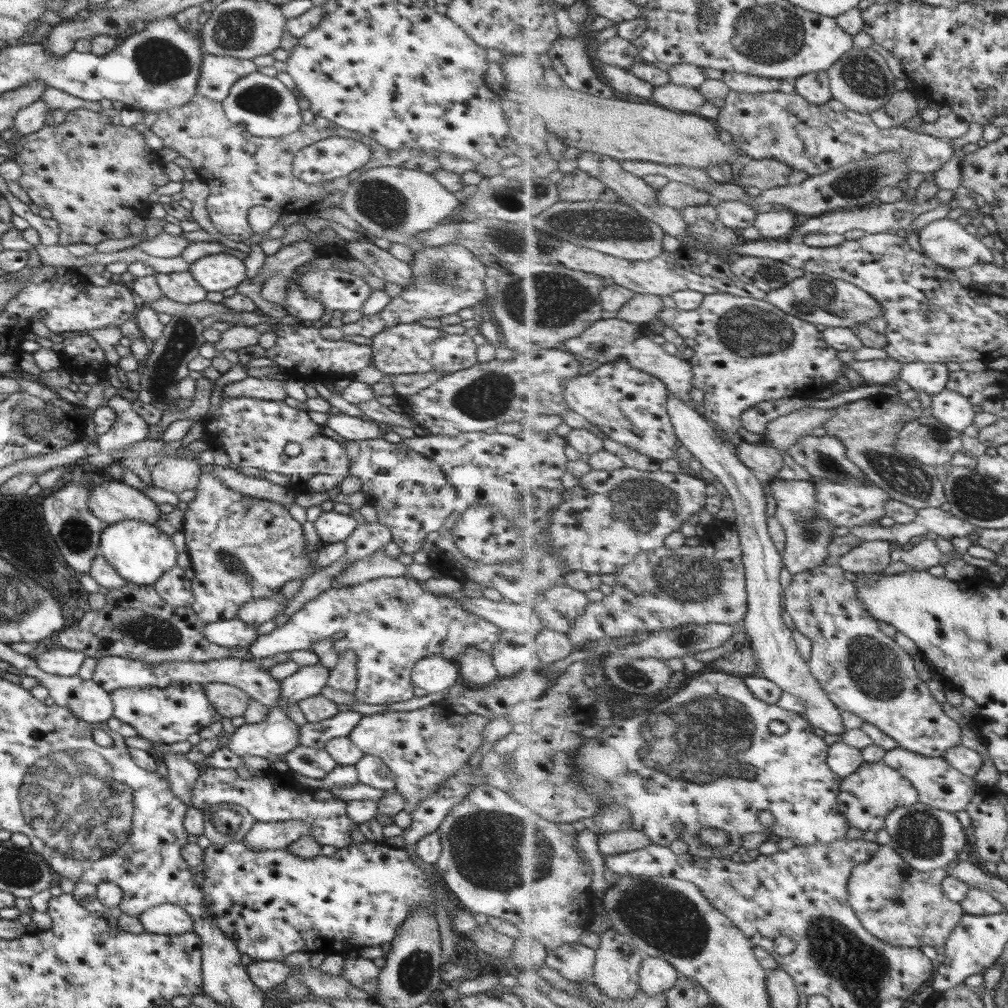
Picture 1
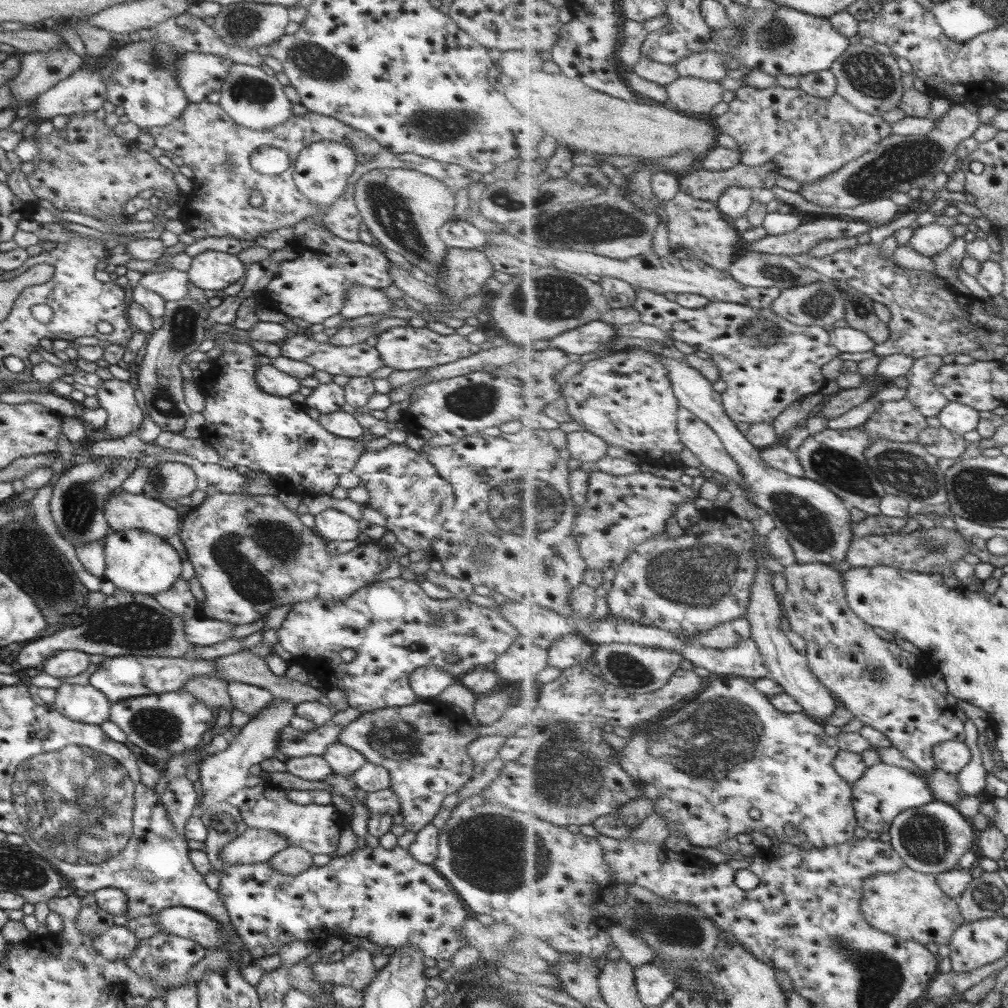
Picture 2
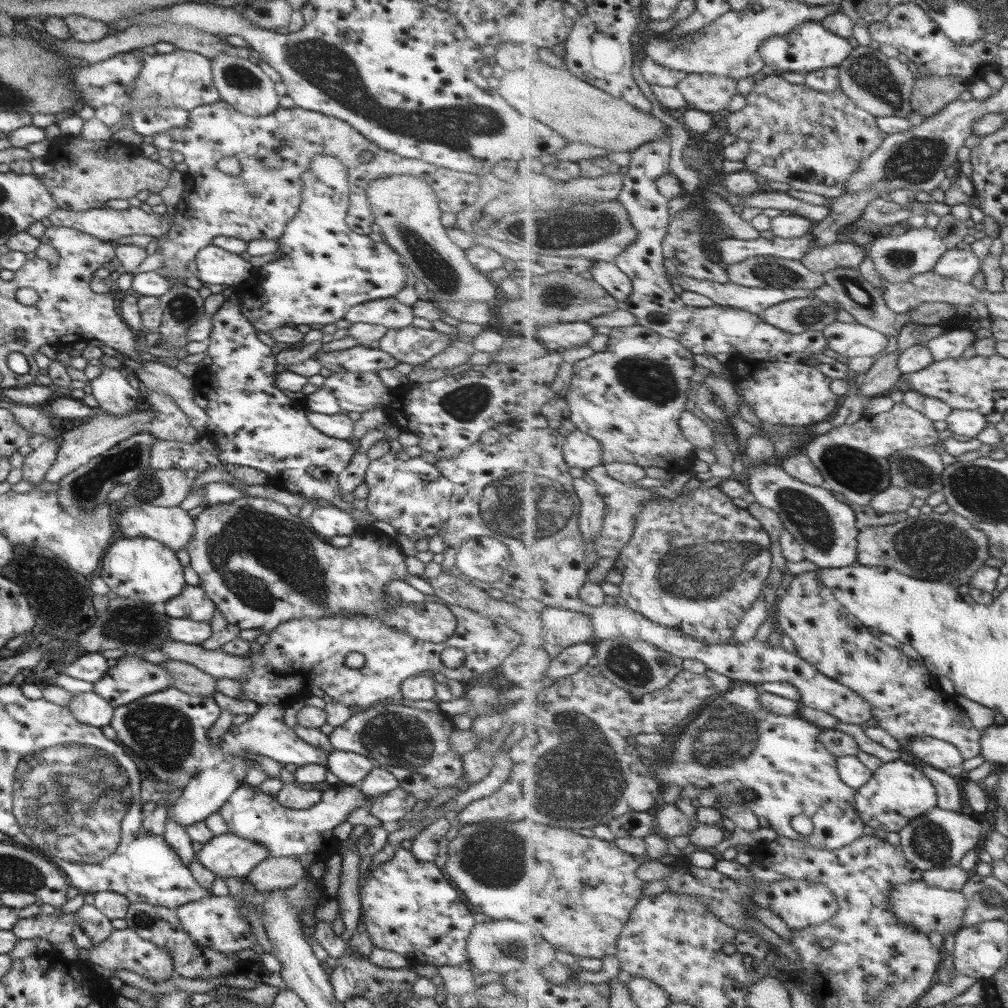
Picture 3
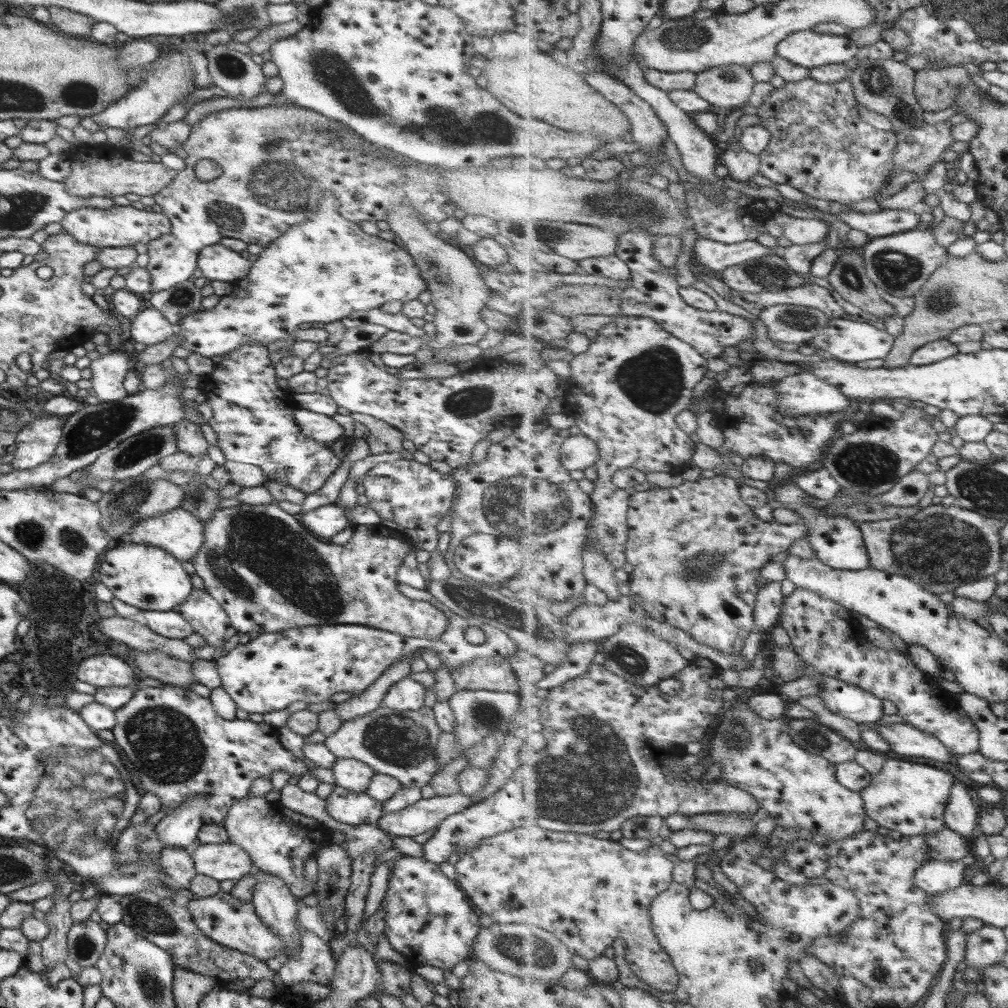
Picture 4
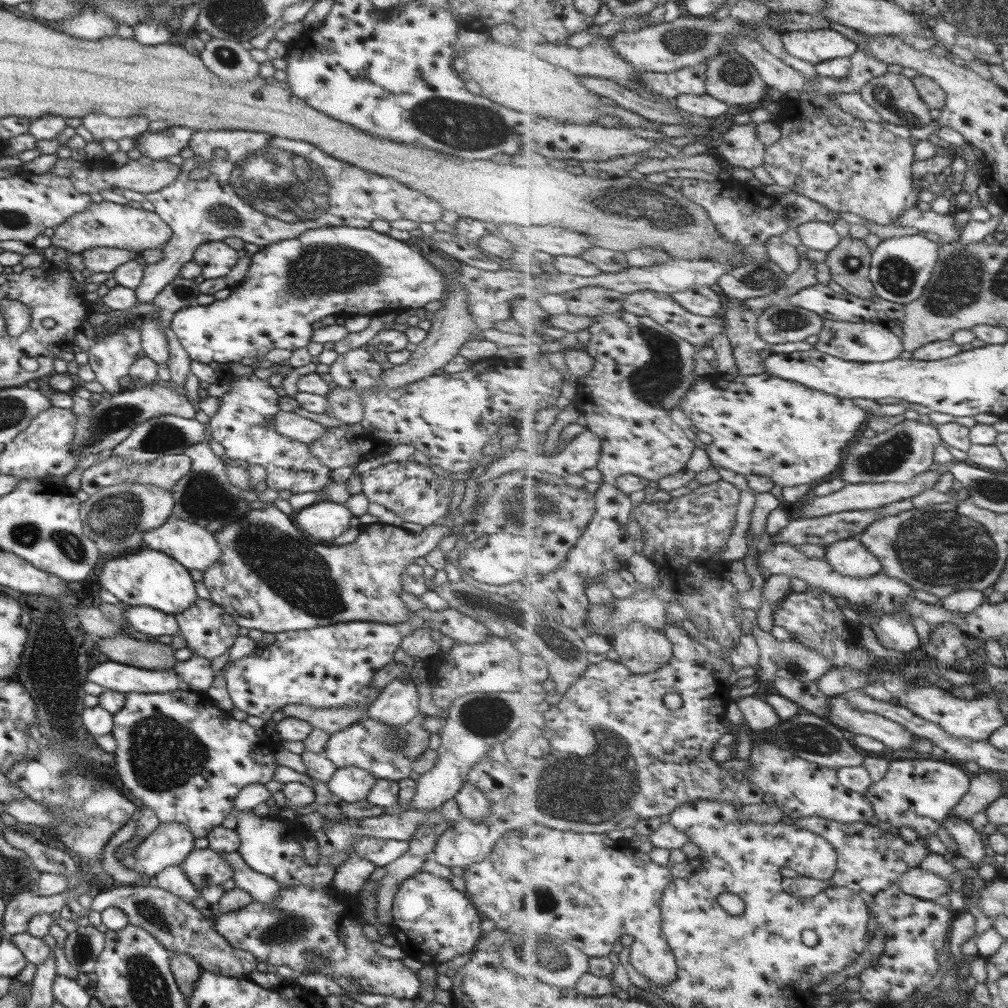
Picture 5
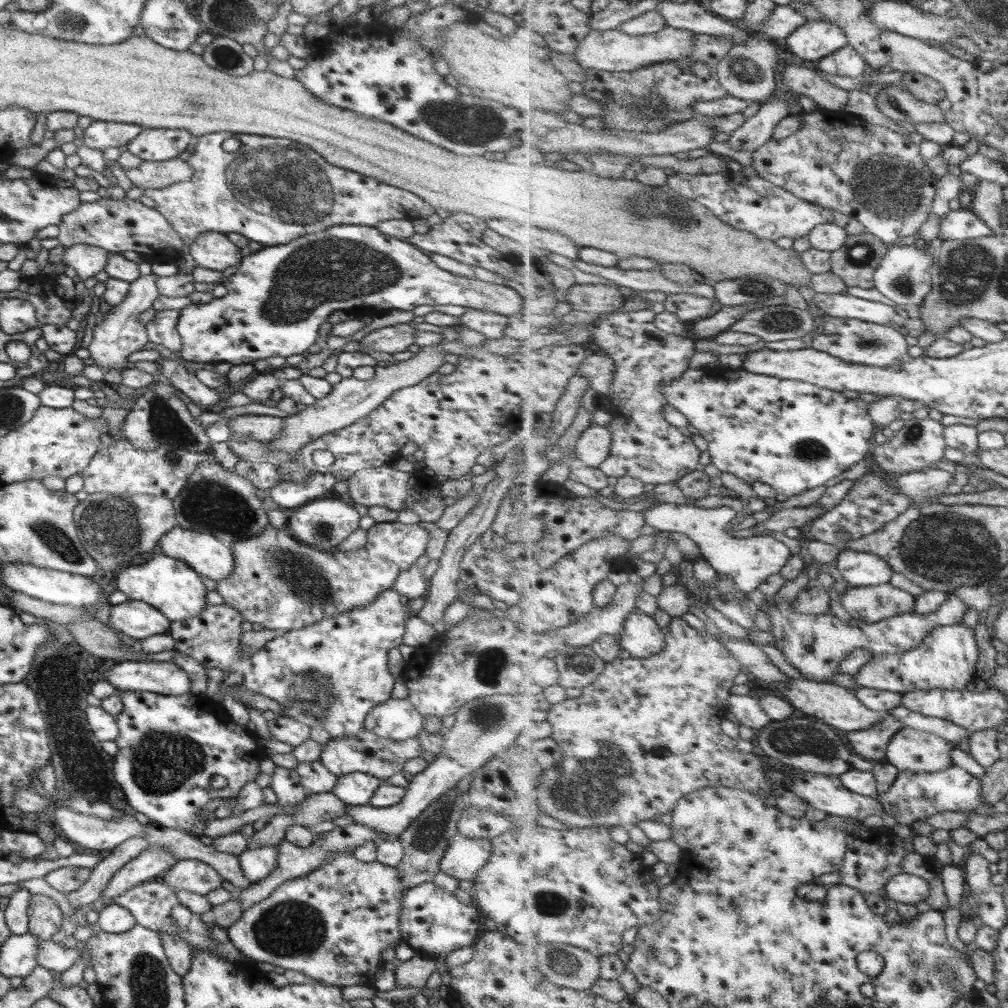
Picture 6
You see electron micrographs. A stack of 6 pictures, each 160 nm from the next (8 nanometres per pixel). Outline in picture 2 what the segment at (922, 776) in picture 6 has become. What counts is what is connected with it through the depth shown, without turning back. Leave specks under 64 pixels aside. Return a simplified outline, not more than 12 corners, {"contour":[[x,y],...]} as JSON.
{"contour":[[881,761],[854,786],[858,826],[889,832],[936,800],[926,780]]}

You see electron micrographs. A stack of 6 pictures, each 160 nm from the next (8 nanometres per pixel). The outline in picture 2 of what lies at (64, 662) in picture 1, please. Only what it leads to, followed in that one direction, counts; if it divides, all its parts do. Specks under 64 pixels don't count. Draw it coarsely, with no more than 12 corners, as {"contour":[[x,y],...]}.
{"contour":[[60,650],[43,662],[53,678],[73,677],[87,670],[89,655]]}

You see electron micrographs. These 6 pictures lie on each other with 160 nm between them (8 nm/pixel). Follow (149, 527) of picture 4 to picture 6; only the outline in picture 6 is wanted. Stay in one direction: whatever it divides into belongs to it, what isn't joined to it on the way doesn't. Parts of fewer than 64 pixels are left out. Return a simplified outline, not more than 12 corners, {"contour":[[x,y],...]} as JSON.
{"contour":[[175,526],[159,539],[164,556],[216,583],[233,554],[215,536]]}

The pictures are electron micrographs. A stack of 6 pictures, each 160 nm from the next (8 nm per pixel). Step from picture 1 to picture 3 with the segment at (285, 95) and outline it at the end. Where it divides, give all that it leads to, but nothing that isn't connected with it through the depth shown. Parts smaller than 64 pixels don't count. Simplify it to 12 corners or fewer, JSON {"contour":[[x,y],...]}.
{"contour":[[211,58],[218,100],[243,116],[279,108],[274,83],[245,58]]}

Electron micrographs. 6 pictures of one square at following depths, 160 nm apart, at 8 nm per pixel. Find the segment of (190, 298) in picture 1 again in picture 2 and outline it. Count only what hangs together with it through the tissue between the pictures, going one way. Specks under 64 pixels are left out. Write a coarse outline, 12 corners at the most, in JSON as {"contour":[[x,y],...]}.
{"contour":[[186,271],[143,273],[138,285],[164,301],[187,296]]}

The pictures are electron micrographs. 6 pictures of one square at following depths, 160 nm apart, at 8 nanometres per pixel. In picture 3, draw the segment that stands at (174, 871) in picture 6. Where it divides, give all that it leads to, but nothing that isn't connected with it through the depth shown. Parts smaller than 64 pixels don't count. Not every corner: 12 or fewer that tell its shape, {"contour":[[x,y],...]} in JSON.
{"contour":[[213,835],[194,858],[216,877],[246,877],[267,851]]}

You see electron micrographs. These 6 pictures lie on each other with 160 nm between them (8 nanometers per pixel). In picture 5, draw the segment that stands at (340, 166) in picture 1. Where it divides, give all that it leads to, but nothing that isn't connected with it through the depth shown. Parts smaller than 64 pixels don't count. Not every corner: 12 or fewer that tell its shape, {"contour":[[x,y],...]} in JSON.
{"contour":[[317,228],[169,314],[191,361],[314,349],[313,322],[441,301],[423,254]]}

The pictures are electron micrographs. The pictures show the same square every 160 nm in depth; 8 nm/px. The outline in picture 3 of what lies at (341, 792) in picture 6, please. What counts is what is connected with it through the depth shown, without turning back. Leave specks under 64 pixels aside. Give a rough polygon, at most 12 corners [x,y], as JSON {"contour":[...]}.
{"contour":[[333,750],[326,768],[358,786],[374,767],[364,756]]}

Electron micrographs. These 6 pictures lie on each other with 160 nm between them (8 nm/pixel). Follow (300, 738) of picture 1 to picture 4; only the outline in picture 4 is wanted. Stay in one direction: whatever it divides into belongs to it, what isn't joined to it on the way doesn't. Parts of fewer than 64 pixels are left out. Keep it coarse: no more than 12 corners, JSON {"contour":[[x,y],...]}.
{"contour":[[141,684],[114,711],[139,786],[202,824],[305,761],[263,721],[223,720],[185,687]]}

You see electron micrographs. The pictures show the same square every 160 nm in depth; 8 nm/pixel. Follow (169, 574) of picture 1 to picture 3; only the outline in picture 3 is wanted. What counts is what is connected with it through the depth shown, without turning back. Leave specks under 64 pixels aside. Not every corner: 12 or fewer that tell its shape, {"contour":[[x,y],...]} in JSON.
{"contour":[[197,585],[163,604],[166,616],[209,623],[216,607]]}

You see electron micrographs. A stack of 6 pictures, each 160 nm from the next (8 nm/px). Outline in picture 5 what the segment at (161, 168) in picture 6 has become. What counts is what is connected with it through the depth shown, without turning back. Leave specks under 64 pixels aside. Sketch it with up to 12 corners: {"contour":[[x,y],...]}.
{"contour":[[147,157],[116,168],[85,162],[68,176],[82,194],[142,195],[171,185],[180,166]]}

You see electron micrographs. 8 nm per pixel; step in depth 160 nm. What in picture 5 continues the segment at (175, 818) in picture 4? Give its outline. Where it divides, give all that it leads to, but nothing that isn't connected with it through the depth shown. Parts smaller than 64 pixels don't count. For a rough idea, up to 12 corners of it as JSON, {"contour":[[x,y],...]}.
{"contour":[[161,822],[134,848],[131,870],[154,877],[193,849],[184,824]]}

